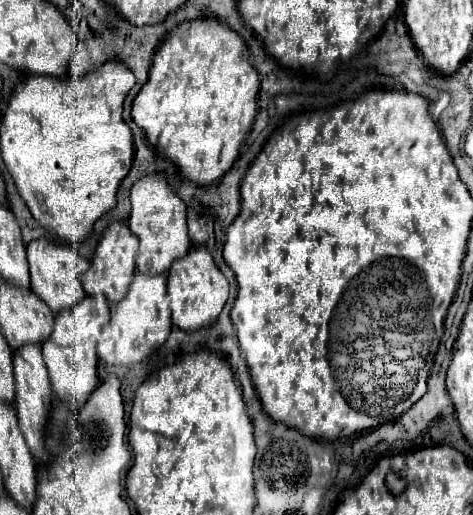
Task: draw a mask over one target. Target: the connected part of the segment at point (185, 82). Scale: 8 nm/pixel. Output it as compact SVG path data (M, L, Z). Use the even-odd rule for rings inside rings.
M191 20L173 30L173 34L169 34L157 48L149 80L135 96L131 116L145 132L147 142L163 158L171 160L185 180L197 186L211 186L231 170L239 156L257 114L259 84L259 74L251 66L247 48L243 48L243 38L237 32L231 32L231 28L227 28L227 24L219 24L219 20Z

